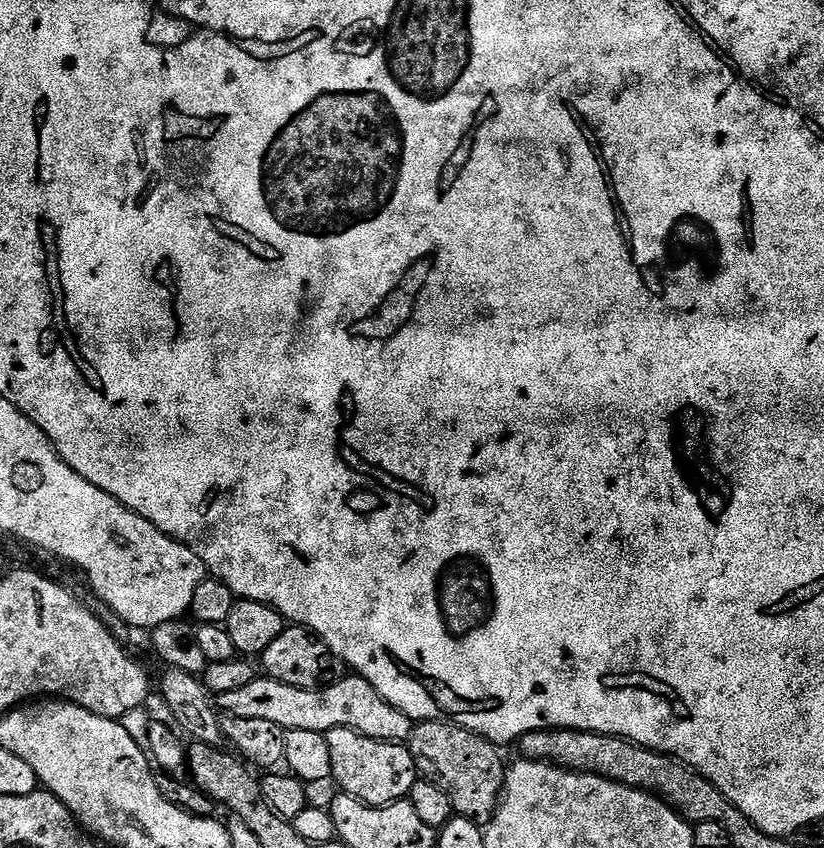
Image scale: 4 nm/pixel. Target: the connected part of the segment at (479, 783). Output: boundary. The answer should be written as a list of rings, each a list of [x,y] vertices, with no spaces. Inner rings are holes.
[[[425,720],[413,727],[406,747],[412,751],[417,773],[446,790],[455,815],[470,818],[481,826],[494,819],[504,795],[506,763],[491,740],[451,722]]]

